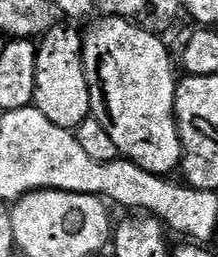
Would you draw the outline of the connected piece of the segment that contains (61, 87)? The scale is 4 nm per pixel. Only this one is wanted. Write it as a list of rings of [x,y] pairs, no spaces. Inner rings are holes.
[[[56,24],[37,42],[37,84],[34,107],[61,128],[74,131],[92,117],[91,93],[83,67],[83,34],[75,24]]]

